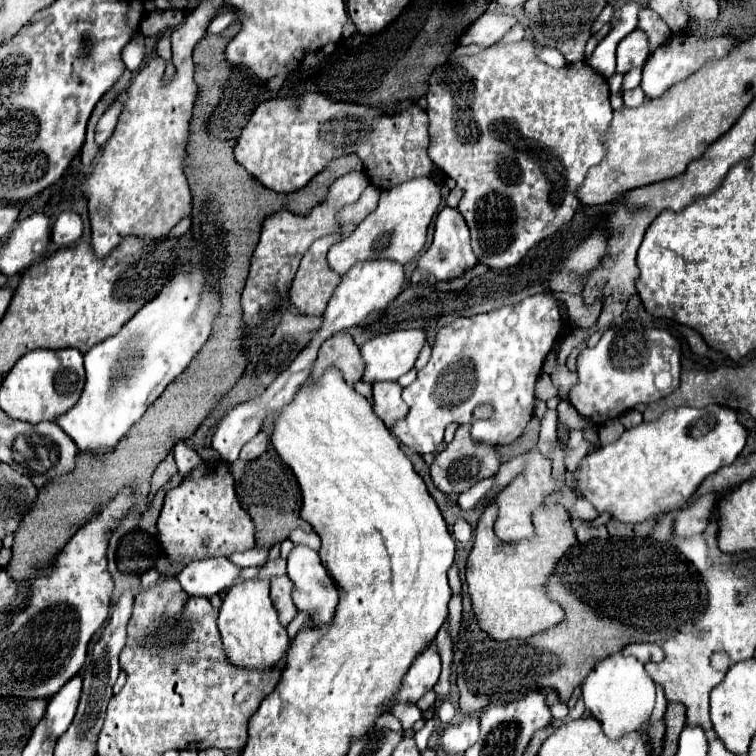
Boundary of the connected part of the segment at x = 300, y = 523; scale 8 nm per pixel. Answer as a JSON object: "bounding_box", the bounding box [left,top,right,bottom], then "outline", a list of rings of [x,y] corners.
{"bounding_box":[231,451,311,547],"outline":[[[265,451],[261,457],[253,461],[235,461],[231,465],[231,473],[235,477],[235,491],[241,507],[251,515],[257,527],[257,545],[273,547],[279,541],[285,541],[293,529],[311,531],[311,525],[299,517],[301,509],[301,493],[293,471],[279,459],[275,451]]]}

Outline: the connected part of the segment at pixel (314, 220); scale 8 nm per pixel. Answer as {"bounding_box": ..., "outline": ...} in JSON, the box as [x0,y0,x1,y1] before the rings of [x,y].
{"bounding_box":[241,171,369,329],"outline":[[[361,171],[359,173],[349,173],[349,175],[337,179],[331,185],[325,203],[317,205],[309,215],[301,217],[301,215],[293,215],[289,211],[279,211],[277,215],[271,215],[269,219],[265,219],[261,239],[259,239],[257,249],[253,253],[253,259],[251,259],[251,271],[249,271],[249,277],[247,277],[247,285],[245,285],[243,297],[241,297],[243,317],[245,317],[245,325],[249,329],[261,325],[263,321],[267,321],[271,317],[271,313],[277,307],[273,303],[275,301],[275,291],[279,293],[281,301],[287,297],[289,285],[295,277],[295,271],[299,267],[299,261],[301,261],[305,249],[317,237],[331,235],[331,233],[337,231],[337,221],[335,221],[337,211],[347,203],[355,203],[367,185],[369,185],[369,179],[365,177],[365,173],[361,173]]]}

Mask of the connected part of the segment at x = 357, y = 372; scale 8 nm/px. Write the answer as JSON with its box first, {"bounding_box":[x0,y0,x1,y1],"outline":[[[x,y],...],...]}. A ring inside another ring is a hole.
{"bounding_box":[311,331,363,385],"outline":[[[341,331],[335,333],[331,339],[327,339],[321,349],[319,357],[311,369],[311,375],[321,375],[327,367],[337,367],[341,369],[345,381],[349,385],[355,385],[361,379],[363,373],[363,361],[359,355],[359,347],[355,345],[351,333]]]}

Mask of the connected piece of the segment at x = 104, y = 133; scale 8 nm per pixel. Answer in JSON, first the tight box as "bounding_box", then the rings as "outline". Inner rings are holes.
{"bounding_box":[95,101,123,145],"outline":[[[115,101],[115,103],[103,113],[103,117],[101,117],[99,123],[97,123],[97,133],[95,133],[97,145],[103,145],[103,143],[113,135],[121,111],[123,111],[123,101]]]}

